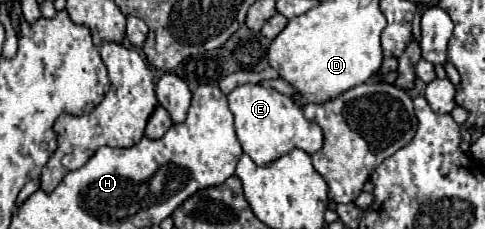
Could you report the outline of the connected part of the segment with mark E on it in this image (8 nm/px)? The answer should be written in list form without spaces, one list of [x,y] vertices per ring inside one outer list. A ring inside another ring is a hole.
[[[242,84],[228,94],[228,104],[236,122],[236,136],[242,150],[260,166],[284,156],[292,148],[300,148],[314,154],[322,148],[322,128],[316,122],[304,118],[302,108],[288,96],[266,88],[262,84]]]

